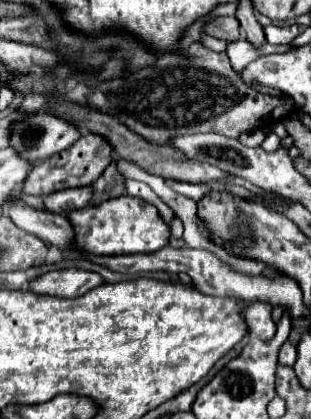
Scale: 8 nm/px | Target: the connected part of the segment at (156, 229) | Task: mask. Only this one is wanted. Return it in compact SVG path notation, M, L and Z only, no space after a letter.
M115 197L99 207L87 207L69 213L69 221L77 233L77 247L95 255L125 255L125 253L153 253L169 243L171 227L161 219L155 205L141 201L141 197Z

